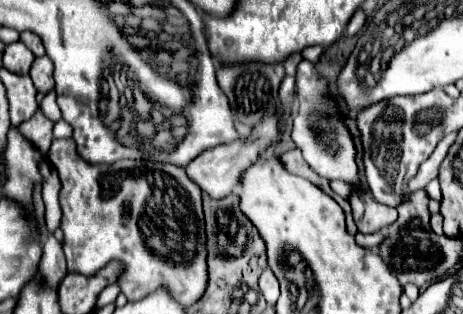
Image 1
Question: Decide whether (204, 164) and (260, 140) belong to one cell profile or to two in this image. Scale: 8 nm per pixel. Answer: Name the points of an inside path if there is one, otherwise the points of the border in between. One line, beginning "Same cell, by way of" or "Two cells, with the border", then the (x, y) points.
Same cell, by way of (232, 162)

